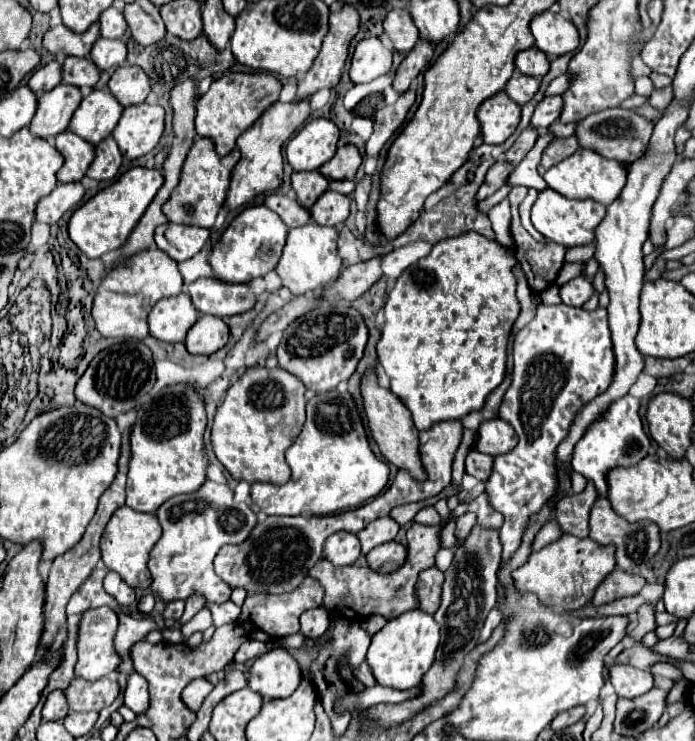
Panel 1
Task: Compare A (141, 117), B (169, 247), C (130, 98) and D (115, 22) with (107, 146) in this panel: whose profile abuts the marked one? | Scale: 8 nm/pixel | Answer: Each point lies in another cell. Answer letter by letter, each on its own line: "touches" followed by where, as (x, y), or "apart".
A: touches (117, 146)
B: apart
C: apart
D: apart

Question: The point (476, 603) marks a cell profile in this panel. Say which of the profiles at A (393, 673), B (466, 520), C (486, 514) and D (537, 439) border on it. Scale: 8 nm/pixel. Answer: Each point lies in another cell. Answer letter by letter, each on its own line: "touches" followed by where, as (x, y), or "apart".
A: touches (437, 647)
B: touches (470, 530)
C: touches (487, 526)
D: touches (501, 544)

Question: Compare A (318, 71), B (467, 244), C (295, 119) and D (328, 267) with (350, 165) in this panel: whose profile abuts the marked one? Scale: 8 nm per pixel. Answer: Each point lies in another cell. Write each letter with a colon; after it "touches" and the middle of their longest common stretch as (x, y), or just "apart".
A: apart
B: apart
C: apart
D: apart

